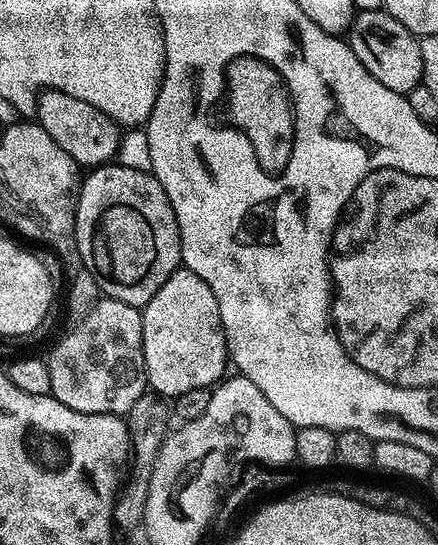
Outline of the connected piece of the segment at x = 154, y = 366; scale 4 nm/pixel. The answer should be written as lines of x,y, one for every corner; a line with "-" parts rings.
176,269
158,287
154,299
143,306
142,316
144,375
151,392
171,399
194,387
215,386
224,377
224,365
230,358
218,315
218,299
214,299
214,291
194,271

